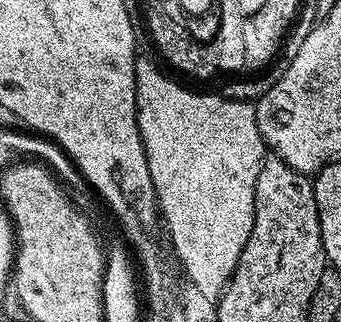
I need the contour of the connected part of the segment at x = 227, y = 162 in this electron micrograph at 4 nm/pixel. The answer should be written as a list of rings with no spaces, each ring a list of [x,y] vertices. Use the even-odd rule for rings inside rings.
[[[144,57],[136,60],[136,124],[140,130],[140,136],[144,142],[144,152],[150,165],[150,177],[154,181],[156,190],[156,202],[159,214],[162,216],[166,235],[172,238],[172,247],[176,250],[175,262],[184,266],[184,275],[192,282],[192,287],[204,299],[219,300],[224,292],[224,287],[230,281],[234,269],[238,265],[238,257],[242,257],[242,249],[250,237],[250,229],[254,225],[254,185],[258,181],[258,169],[266,158],[264,139],[256,124],[256,108],[251,103],[234,101],[224,98],[223,94],[203,95],[200,91],[191,91],[172,79],[167,79],[150,60]]]

